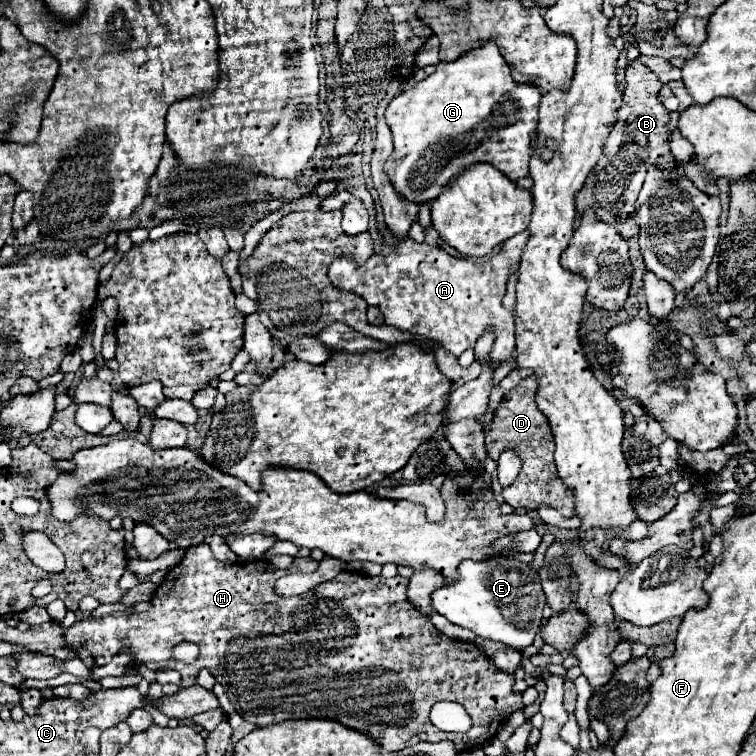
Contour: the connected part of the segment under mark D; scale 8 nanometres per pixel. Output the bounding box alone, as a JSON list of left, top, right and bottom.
[486,376,574,518]

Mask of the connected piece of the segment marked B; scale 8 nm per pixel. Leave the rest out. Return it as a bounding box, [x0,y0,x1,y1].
[576,60,676,224]

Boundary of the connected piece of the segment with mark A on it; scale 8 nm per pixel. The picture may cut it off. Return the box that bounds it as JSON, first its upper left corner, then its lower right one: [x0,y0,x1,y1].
[328,230,528,362]

